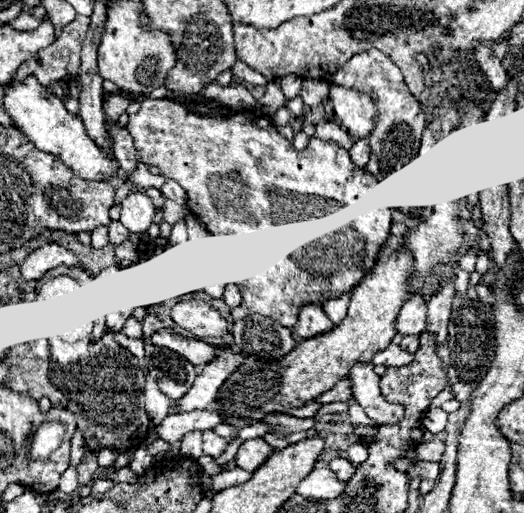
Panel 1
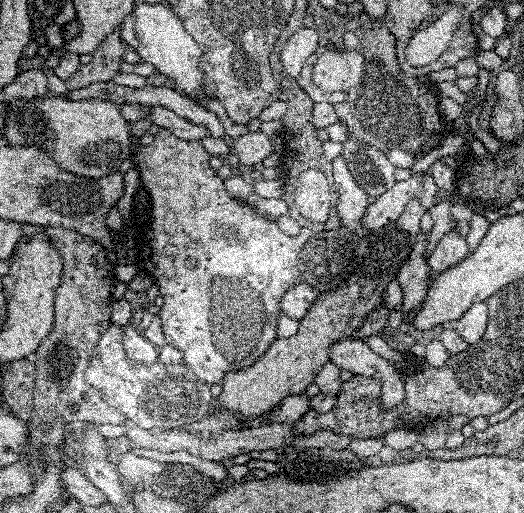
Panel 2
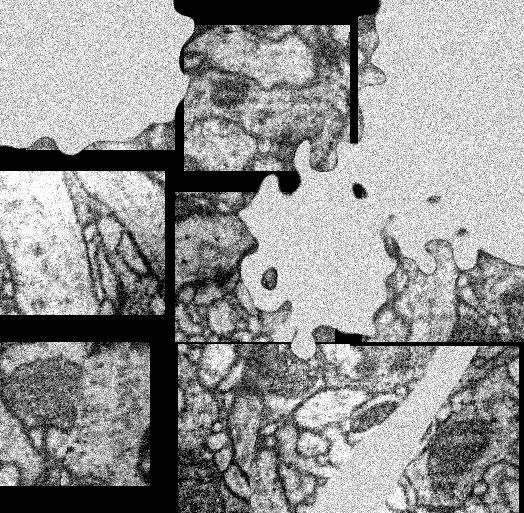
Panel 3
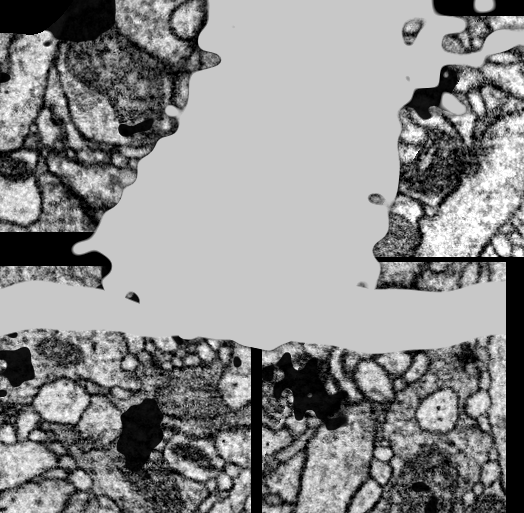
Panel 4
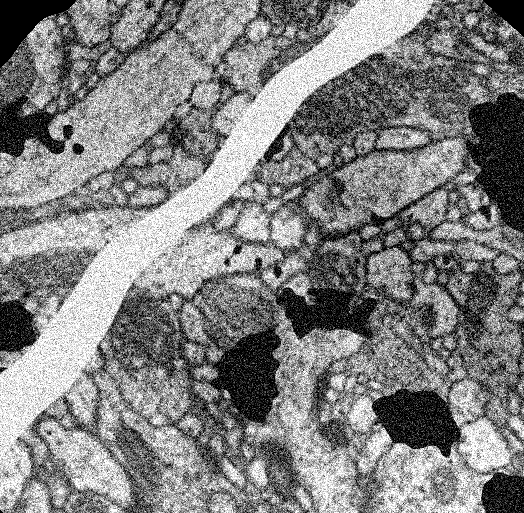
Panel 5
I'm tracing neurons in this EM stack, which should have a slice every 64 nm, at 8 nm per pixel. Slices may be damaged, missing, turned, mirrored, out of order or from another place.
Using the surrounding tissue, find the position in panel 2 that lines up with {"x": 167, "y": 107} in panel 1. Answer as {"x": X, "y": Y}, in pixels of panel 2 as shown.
{"x": 146, "y": 170}

